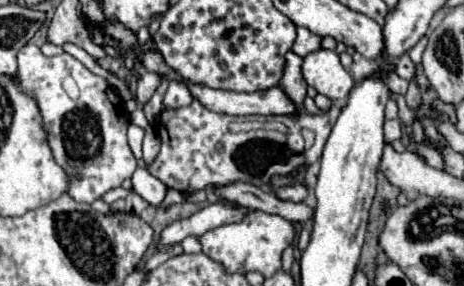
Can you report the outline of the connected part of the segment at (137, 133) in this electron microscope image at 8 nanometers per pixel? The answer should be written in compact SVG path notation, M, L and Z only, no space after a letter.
M129 125L129 131L127 131L127 137L129 137L129 145L131 145L131 151L137 159L141 159L141 141L143 141L143 129L137 127L137 125Z

